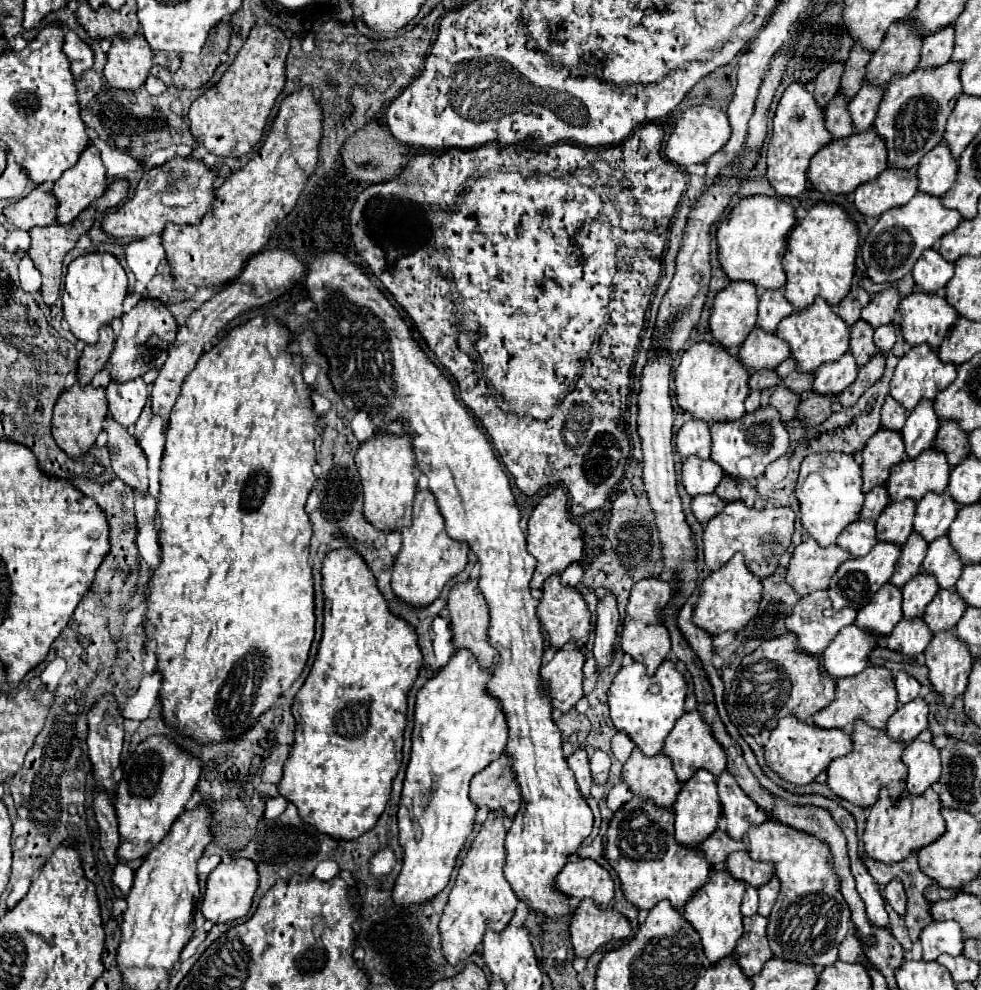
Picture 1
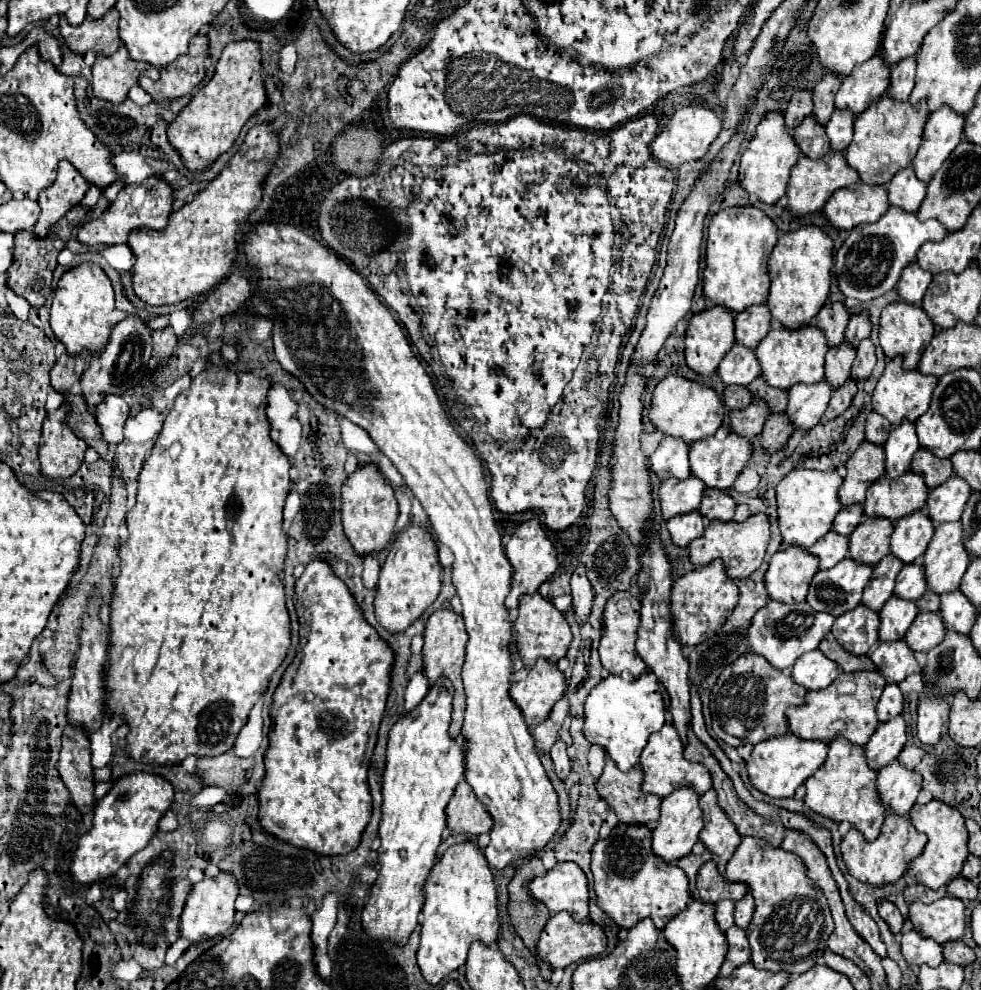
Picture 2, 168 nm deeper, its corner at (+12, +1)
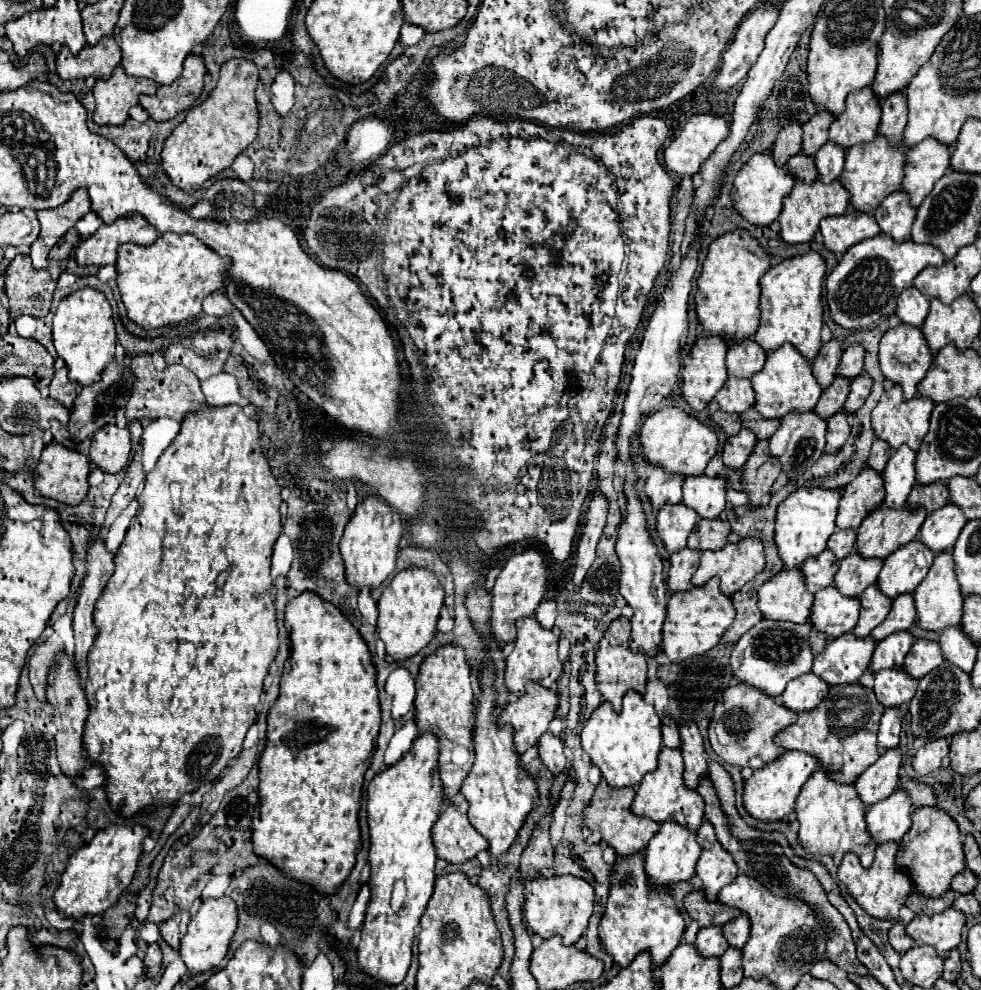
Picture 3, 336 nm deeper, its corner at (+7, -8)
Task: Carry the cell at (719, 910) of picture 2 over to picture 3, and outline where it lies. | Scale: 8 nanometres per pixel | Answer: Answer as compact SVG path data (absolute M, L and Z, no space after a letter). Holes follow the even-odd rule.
M712 925L712 929L700 929L696 937L696 947L700 955L720 957L728 949L728 941L724 941L724 933L720 933L722 925Z

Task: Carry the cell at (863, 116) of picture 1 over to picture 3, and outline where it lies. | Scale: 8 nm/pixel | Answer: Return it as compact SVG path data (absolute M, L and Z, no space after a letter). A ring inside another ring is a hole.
M830 141L824 143L816 153L816 167L818 167L818 173L822 175L820 181L830 183L838 179L844 167L844 157L846 157L844 149L836 149L836 145L830 145Z

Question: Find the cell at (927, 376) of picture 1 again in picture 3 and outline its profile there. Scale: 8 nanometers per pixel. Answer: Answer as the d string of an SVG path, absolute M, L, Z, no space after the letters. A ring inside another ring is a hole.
M892 385L882 395L882 399L878 401L878 405L872 411L872 427L880 439L884 439L892 445L892 449L898 449L900 445L908 443L914 451L918 451L918 447L928 431L928 419L930 419L932 409L934 409L934 403L928 401L926 397L914 397L910 401L904 401L900 385Z

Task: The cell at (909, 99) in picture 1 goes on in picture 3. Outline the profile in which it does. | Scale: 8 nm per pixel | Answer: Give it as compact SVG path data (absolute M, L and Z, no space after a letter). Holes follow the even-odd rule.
M878 135L876 141L870 141L868 145L856 145L856 149L848 149L840 183L850 191L852 195L850 203L854 209L864 213L874 213L886 195L900 189L900 181L904 177L906 151L908 151L908 145L902 145L902 143L892 145L882 135Z

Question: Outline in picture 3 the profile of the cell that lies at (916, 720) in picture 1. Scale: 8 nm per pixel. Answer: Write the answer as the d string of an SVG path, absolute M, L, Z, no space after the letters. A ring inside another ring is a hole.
M886 749L874 765L870 765L858 779L856 779L856 791L860 799L866 805L872 805L892 793L892 789L898 787L898 771L902 765L902 751Z

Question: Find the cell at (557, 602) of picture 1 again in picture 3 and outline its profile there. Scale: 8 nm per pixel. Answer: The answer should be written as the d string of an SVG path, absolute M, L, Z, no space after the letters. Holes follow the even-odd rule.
M524 617L516 621L516 627L518 627L516 647L506 659L506 687L520 697L526 693L528 681L538 681L544 687L552 687L560 679L564 667L558 657L558 633L554 633L554 629L544 629L536 621L536 617Z

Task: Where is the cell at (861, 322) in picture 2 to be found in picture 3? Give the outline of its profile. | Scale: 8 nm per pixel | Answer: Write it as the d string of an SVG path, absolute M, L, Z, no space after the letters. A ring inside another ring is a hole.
M852 343L846 347L836 373L848 379L854 379L856 375L862 373L862 369L864 369L864 347Z

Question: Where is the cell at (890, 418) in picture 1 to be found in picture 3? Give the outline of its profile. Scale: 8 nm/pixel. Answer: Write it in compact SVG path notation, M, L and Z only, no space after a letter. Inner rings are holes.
M878 437L874 439L872 443L872 451L870 451L870 457L868 457L868 467L876 469L876 471L882 471L888 457L892 453L892 447L886 443L886 441L880 441Z

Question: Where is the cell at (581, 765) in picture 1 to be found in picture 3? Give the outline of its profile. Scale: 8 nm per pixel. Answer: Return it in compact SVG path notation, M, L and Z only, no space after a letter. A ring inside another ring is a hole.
M544 733L538 741L538 753L540 753L540 759L544 761L544 765L554 773L554 775L560 775L564 773L566 769L566 755L564 755L564 745L558 737L550 735L550 733Z

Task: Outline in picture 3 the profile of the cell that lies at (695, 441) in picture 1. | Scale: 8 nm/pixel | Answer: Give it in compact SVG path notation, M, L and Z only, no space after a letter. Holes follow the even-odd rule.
M656 465L654 471L650 473L650 477L646 479L644 493L652 501L654 509L660 509L666 503L682 501L682 497L680 497L682 483L684 483L684 477L668 477L668 473L664 473L664 469L660 469Z

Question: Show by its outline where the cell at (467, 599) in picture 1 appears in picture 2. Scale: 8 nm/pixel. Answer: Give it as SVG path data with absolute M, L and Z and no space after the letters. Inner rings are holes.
M437 610L427 620L425 634L423 634L423 674L429 680L429 686L435 686L437 680L447 678L453 688L453 720L449 726L451 738L459 738L461 726L463 726L463 712L465 712L465 696L463 696L463 682L461 682L461 668L465 660L465 644L467 644L467 632L463 618L457 616L453 610Z

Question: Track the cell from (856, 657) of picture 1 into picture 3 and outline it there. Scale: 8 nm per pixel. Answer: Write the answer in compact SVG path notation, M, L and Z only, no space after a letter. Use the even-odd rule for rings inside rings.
M806 673L804 677L796 677L796 681L790 681L784 689L784 693L780 695L780 701L800 713L800 711L808 711L812 707L816 707L830 691L830 685L826 681L820 681L820 677L816 677L816 673Z

